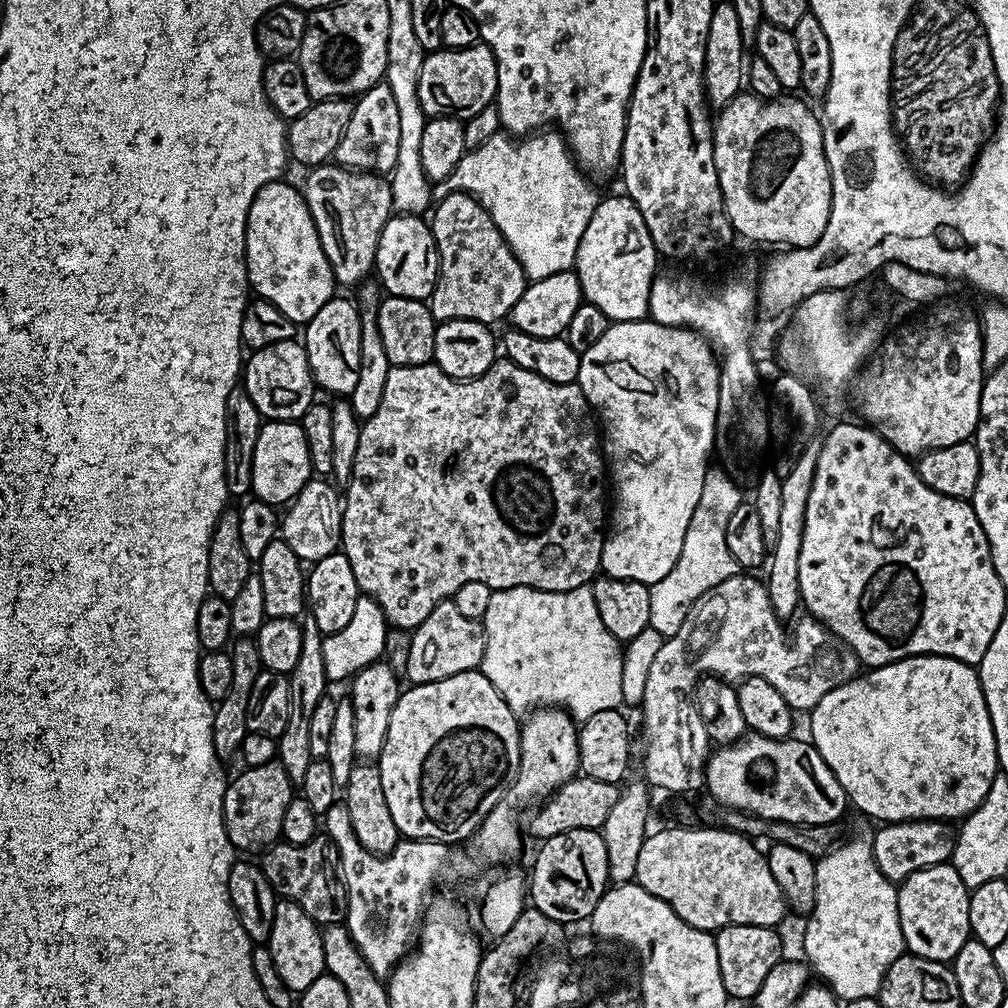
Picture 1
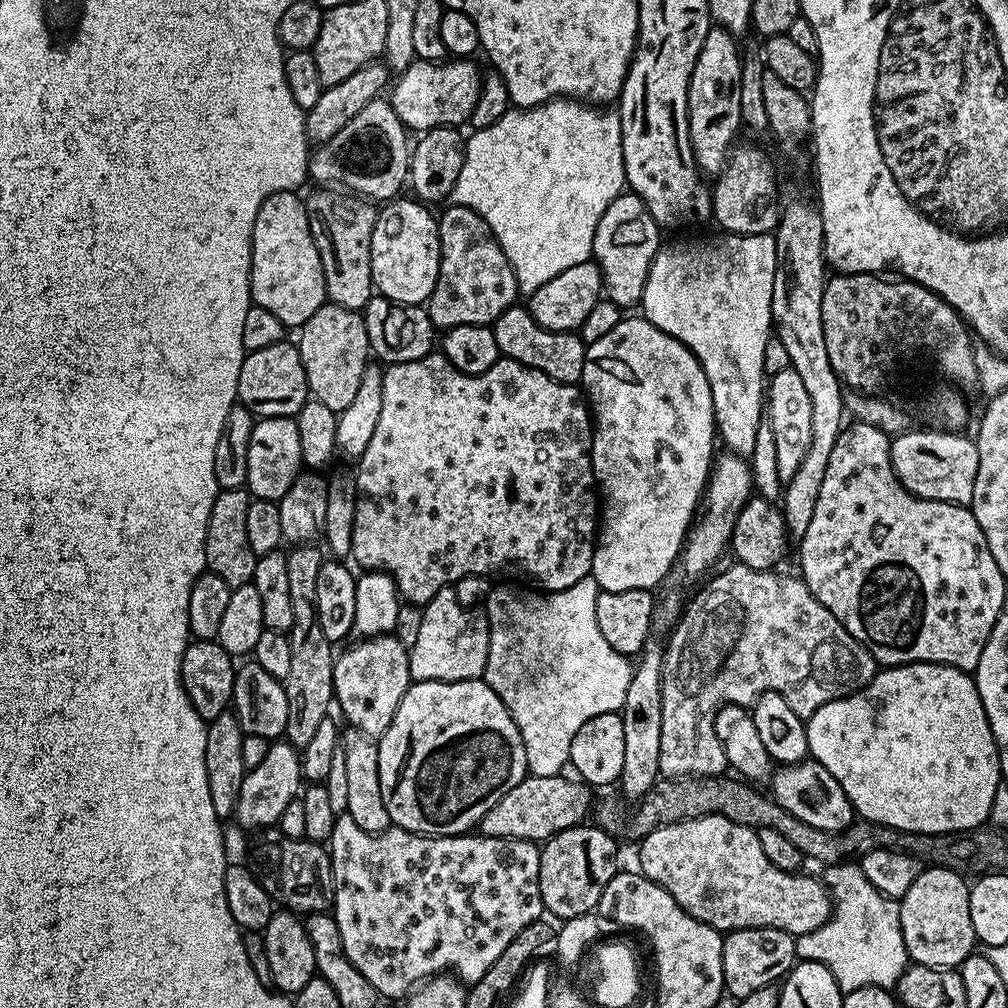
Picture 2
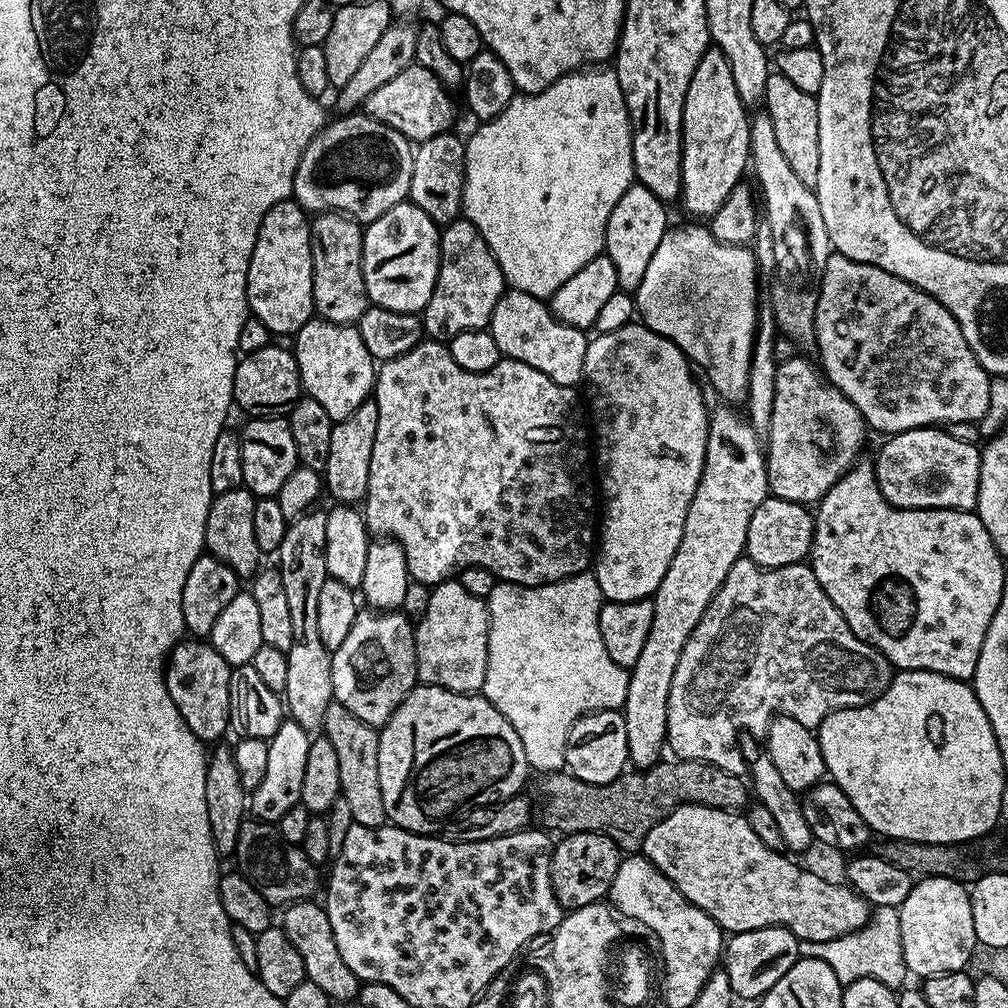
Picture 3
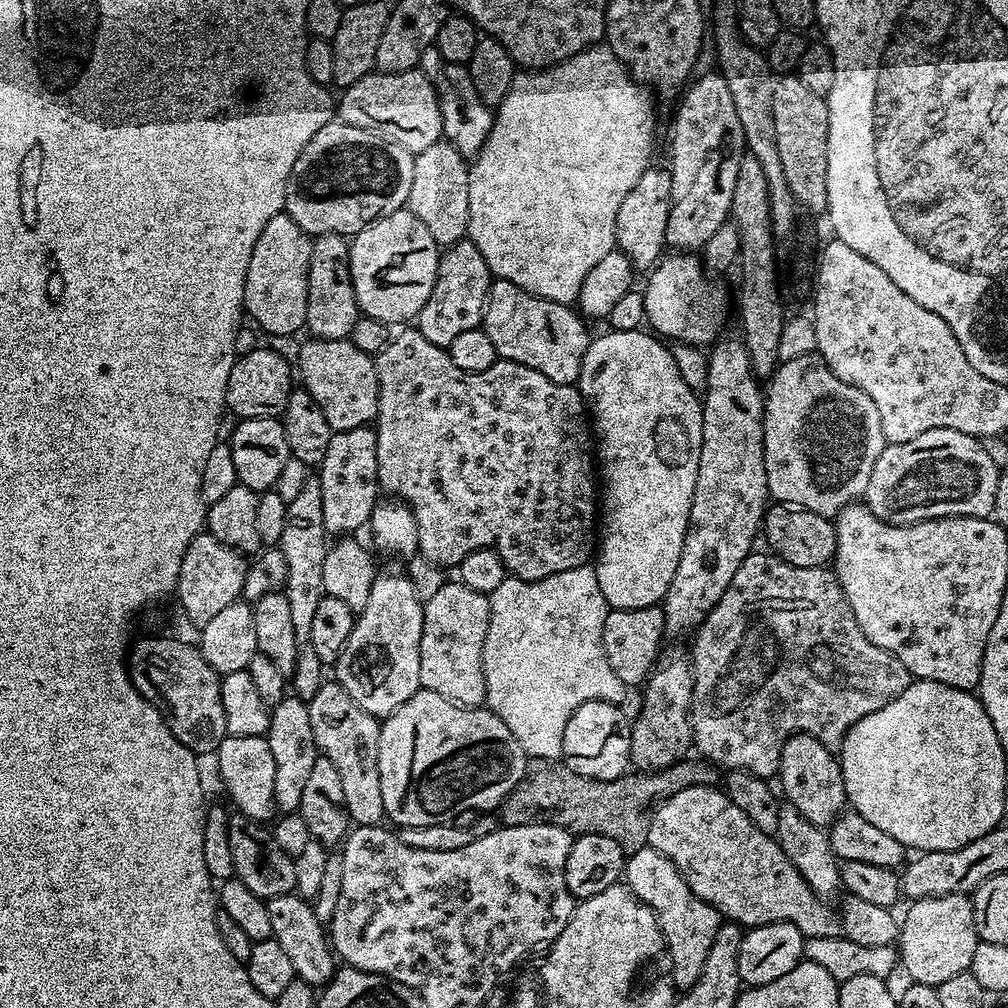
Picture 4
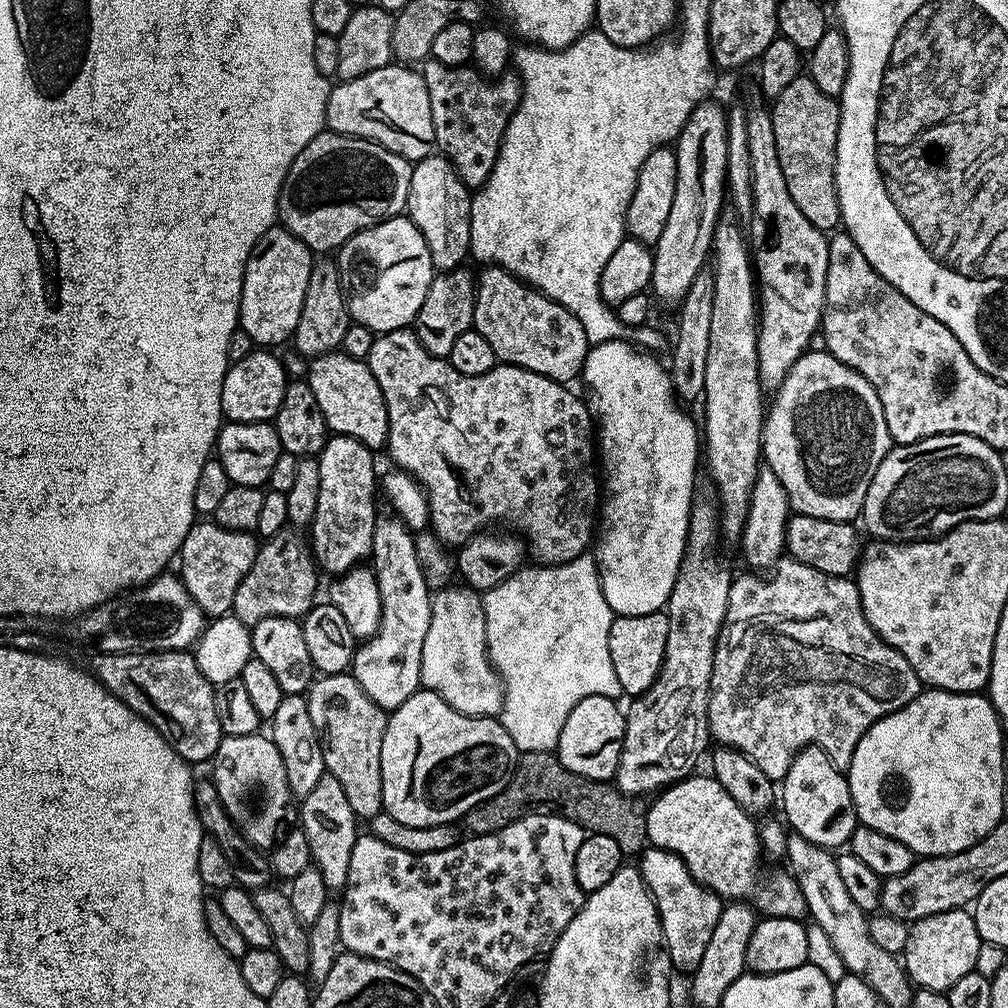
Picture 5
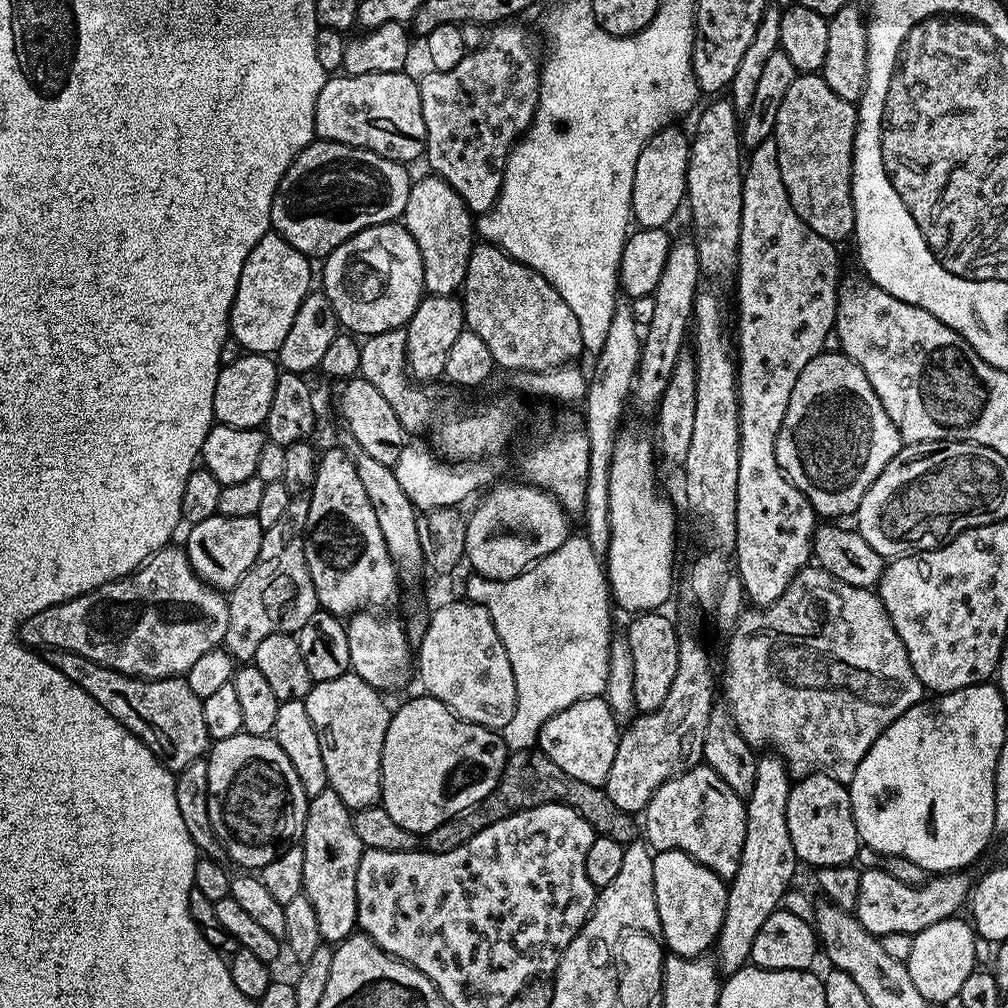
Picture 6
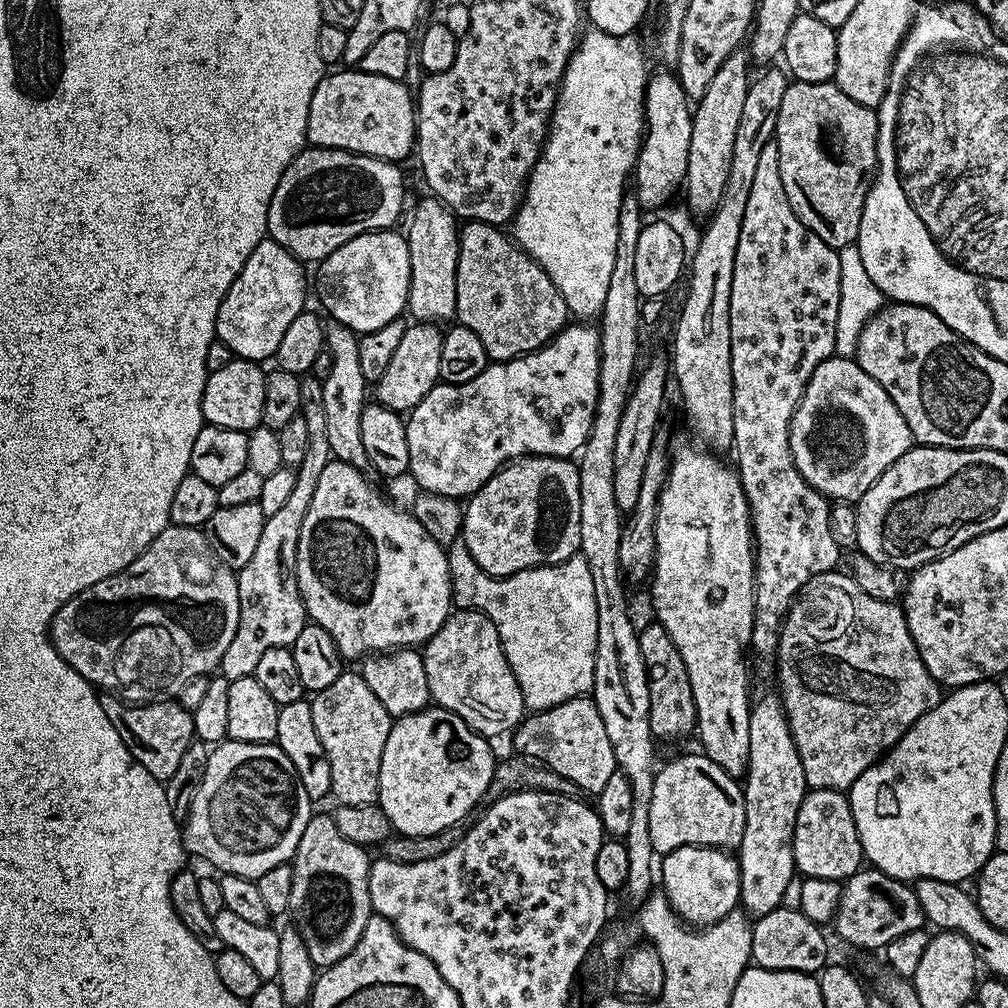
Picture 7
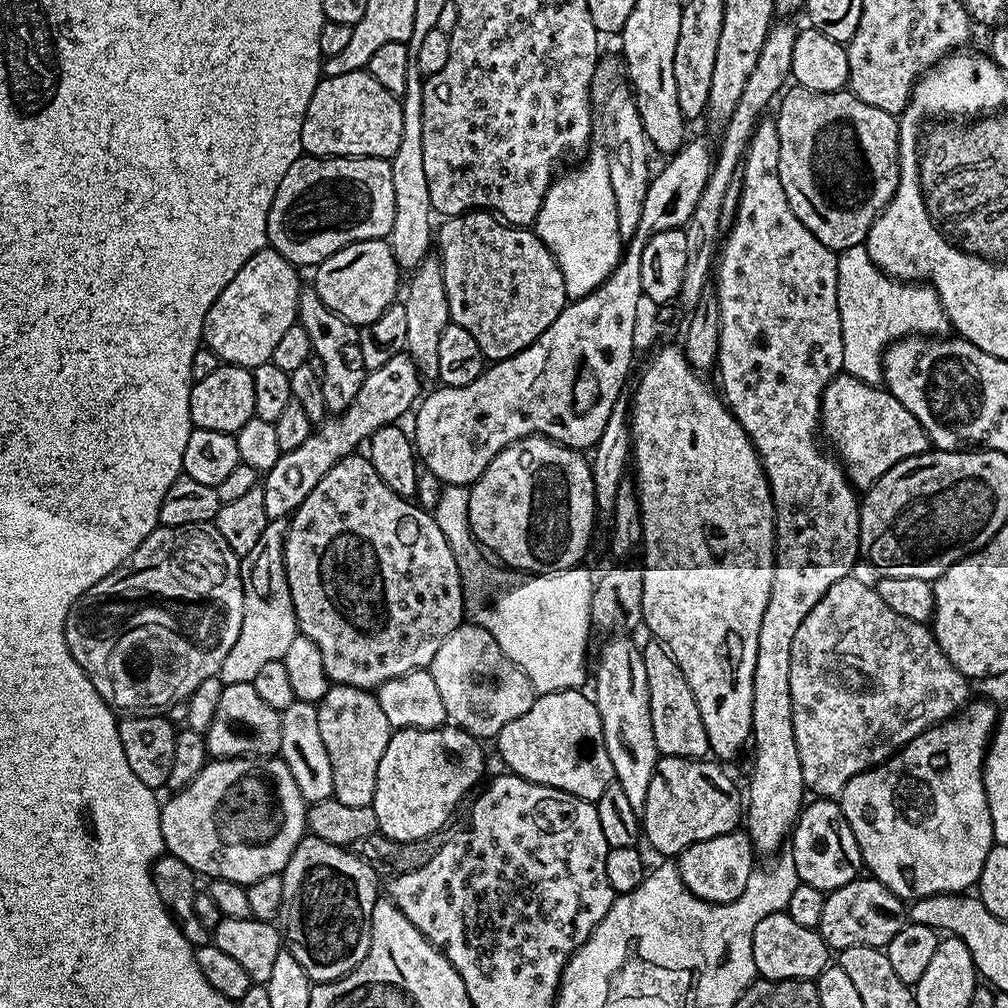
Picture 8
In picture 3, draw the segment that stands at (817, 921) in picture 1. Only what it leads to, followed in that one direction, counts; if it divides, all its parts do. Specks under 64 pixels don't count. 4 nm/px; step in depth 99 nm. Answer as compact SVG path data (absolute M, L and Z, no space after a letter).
M890 906L876 908L869 915L867 924L842 938L834 938L830 942L803 941L800 955L810 960L826 962L826 966L834 970L834 978L838 978L842 986L853 984L862 978L870 978L882 982L887 988L900 990L905 987L904 979L909 979L910 976L906 958L902 954L900 910Z

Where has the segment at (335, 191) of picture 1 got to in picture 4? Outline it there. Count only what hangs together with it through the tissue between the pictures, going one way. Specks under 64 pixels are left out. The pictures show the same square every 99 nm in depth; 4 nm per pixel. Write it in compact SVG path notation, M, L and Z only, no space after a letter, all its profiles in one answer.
M326 234L312 240L310 270L308 271L308 297L306 298L307 331L317 340L347 340L354 330L354 322L362 313L350 274L349 241L338 234Z

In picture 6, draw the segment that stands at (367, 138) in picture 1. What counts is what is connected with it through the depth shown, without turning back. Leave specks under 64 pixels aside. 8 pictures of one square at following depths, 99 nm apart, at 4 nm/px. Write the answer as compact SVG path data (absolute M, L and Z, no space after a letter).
M317 138L286 170L274 194L272 228L302 255L328 256L354 234L403 217L413 183L404 168L401 161L382 158L368 148Z

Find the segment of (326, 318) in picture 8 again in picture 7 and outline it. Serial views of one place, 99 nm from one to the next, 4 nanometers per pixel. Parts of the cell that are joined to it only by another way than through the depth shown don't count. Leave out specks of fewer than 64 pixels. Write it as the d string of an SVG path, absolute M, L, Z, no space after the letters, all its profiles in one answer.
M332 322L327 325L324 333L324 343L327 351L332 354L330 374L326 374L326 378L322 382L322 410L326 410L326 439L330 442L330 450L335 459L354 466L359 472L367 473L372 468L372 463L366 454L366 446L362 446L362 410L366 407L364 391L367 388L369 391L370 384L369 381L364 379L362 366L358 363L360 341L357 333L351 332L347 326Z

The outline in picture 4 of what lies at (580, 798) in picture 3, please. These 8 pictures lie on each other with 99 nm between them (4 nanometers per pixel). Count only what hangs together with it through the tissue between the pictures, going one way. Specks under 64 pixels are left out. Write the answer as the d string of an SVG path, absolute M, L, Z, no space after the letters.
M546 758L529 759L524 765L518 786L514 786L512 793L500 805L498 820L504 826L541 822L553 824L562 826L576 836L602 834L602 838L618 842L626 854L631 854L636 851L638 842L647 837L656 809L674 798L678 790L717 783L717 769L711 763L692 759L685 758L676 764L659 768L656 772L636 770L613 780L592 780L588 776L579 776L563 762L553 762Z

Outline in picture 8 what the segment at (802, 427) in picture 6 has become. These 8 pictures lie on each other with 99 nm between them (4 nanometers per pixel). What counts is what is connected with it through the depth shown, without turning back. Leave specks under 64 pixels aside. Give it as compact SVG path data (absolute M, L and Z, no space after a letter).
M847 374L834 377L822 394L819 431L825 441L828 439L836 447L835 455L846 469L848 478L852 481L852 487L857 490L871 488L882 478L882 474L886 474L898 462L911 456L920 456L930 448L926 430L920 425L918 418L914 418L914 414L910 414L910 410L906 410L906 406L898 402L898 398L894 398L891 392L883 387L867 384Z

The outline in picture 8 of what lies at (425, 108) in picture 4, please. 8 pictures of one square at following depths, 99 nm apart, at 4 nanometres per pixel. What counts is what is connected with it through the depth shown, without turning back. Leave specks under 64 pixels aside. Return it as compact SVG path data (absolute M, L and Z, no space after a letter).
M361 70L352 73L338 74L337 77L324 76L320 84L314 90L314 98L310 98L310 106L306 110L306 118L302 122L302 149L309 156L379 156L381 158L391 158L398 150L399 142L402 141L403 128L403 106L401 101L386 86L381 86L374 82L372 75L367 70Z

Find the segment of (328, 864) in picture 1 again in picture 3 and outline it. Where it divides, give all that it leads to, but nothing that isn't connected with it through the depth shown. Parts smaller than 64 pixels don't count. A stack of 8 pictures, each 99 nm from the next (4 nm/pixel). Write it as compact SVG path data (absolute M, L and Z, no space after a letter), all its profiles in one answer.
M246 818L242 822L242 826L238 830L238 846L234 853L234 861L236 860L235 867L259 890L262 898L266 898L268 904L273 906L287 906L293 904L296 900L313 899L317 895L315 893L316 887L319 884L321 887L322 884L321 869L314 862L310 862L310 858L306 858L303 847L284 843L273 829L271 832L268 828L271 827L267 823L255 818Z

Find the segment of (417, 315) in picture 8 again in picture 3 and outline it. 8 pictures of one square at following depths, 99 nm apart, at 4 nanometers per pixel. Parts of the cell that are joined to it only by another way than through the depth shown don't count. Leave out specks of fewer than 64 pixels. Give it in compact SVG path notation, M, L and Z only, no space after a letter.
M449 130L421 141L413 153L409 199L437 224L455 220L461 213L465 176L464 146L465 141Z

